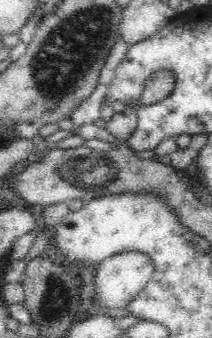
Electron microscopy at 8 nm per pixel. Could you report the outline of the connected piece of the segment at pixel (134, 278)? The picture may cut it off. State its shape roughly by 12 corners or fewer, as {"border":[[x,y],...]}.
{"border":[[120,253],[96,265],[95,309],[121,310],[146,287],[154,263]]}

